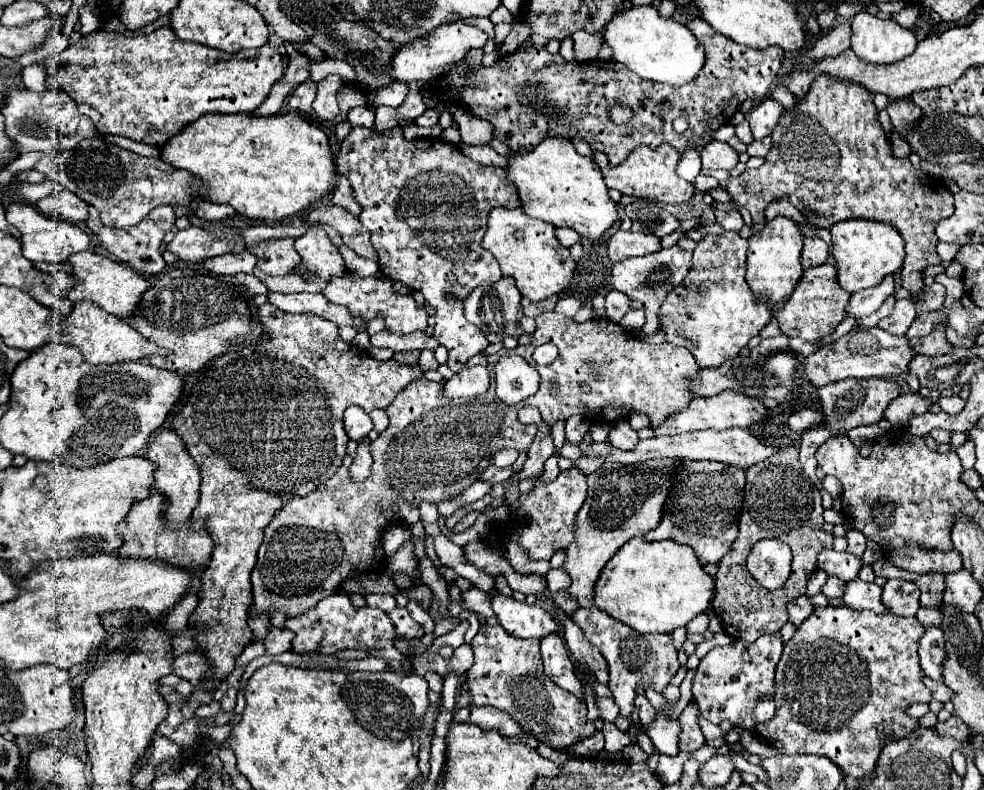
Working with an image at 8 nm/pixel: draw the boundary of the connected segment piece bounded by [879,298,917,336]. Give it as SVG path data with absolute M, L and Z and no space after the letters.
M905 298L905 300L897 300L895 302L895 310L891 316L883 318L879 322L879 328L885 330L885 332L893 332L893 334L899 334L899 336L905 336L905 332L909 330L911 322L915 320L917 316L917 310L915 310L915 304Z

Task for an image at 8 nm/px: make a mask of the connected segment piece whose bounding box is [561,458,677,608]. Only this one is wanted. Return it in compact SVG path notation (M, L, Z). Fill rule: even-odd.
M657 458L641 462L641 466L621 466L605 462L597 472L587 476L587 498L575 520L575 540L565 548L563 570L571 576L571 586L565 588L579 606L593 606L593 586L599 578L603 566L613 558L613 554L631 540L633 536L643 536L661 522L663 502L671 486L671 472L675 470L673 458Z

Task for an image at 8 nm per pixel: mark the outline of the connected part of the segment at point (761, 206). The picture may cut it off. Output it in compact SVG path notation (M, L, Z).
M821 74L813 80L805 98L801 98L801 102L797 100L793 108L787 108L781 114L775 130L771 132L771 138L773 146L765 156L765 164L757 170L745 170L737 178L729 178L729 182L725 184L731 200L751 212L753 224L757 226L763 222L765 206L777 198L787 198L799 210L811 208L813 212L803 214L819 228L831 228L835 222L849 218L867 218L891 224L901 232L907 250L901 270L901 284L911 294L917 294L923 288L919 272L925 270L929 264L941 262L935 252L935 226L939 224L939 220L953 214L953 194L949 194L943 180L931 176L927 182L927 174L915 170L909 160L893 156L887 134L877 120L873 94L857 82L841 82L839 78Z

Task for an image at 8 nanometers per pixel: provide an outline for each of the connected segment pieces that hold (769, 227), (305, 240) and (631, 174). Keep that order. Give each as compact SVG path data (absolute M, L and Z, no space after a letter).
M777 216L765 224L763 230L749 238L747 250L747 282L757 296L769 298L771 308L779 302L789 298L795 284L799 282L803 268L801 268L801 250L803 250L805 234L791 218Z
M311 228L294 242L301 256L301 278L311 284L313 290L277 290L277 292L321 292L321 286L329 282L331 276L345 272L345 262L337 252L335 244L329 240L323 228Z
M661 144L657 150L649 150L647 146L637 146L629 154L629 158L617 168L609 168L608 159L602 152L593 150L593 153L595 161L599 162L599 166L603 170L603 178L607 182L607 186L617 188L621 194L655 200L655 202L665 202L665 204L679 204L693 196L693 184L681 180L675 174L675 166L677 166L681 154L671 144Z

